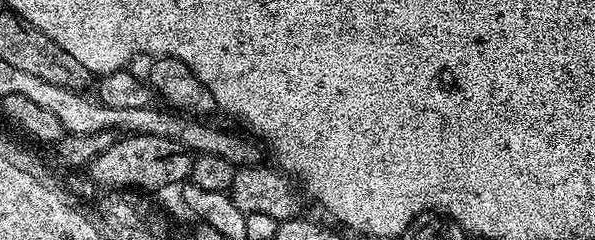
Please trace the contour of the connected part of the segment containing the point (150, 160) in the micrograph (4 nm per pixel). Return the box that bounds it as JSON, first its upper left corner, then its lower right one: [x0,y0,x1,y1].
[86,133,193,191]

